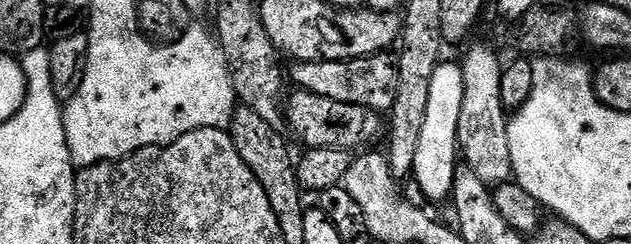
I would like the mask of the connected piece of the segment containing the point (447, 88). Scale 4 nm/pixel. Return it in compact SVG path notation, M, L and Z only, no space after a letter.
M441 62L432 75L426 117L412 171L414 182L416 181L425 197L432 201L440 201L444 197L446 199L452 192L455 167L460 155L458 131L464 97L461 64Z

